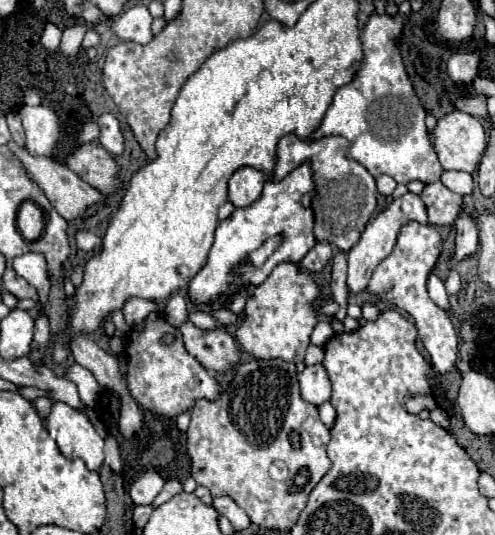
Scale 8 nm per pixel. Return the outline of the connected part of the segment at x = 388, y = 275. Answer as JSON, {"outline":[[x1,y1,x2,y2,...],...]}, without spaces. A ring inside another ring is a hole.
{"outline":[[420,223,404,225,392,255,388,255,376,267,376,271,368,283,368,291,380,295,382,301,394,303,398,309,412,315,412,319,418,327,420,339,424,341,424,347,432,357,434,369,438,373,448,373,458,359,458,335,456,335,456,329,454,329,448,313,444,309,440,309,428,297,428,291,426,291,426,277,432,271,440,251,442,251,442,239,440,239,440,233,432,225,420,225]]}

